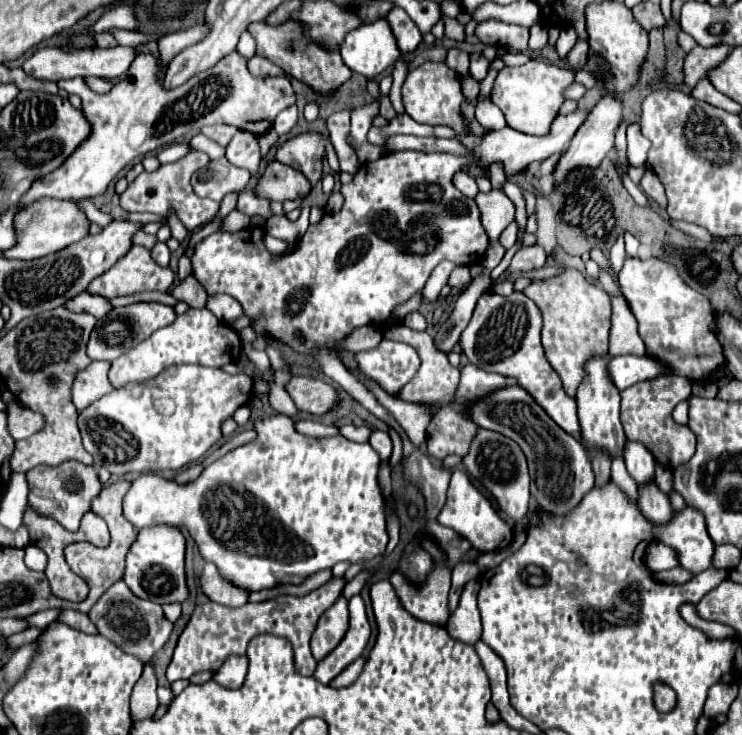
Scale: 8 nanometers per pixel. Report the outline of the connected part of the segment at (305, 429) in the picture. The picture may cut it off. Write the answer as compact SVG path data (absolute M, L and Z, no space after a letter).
M298 421L296 423L296 431L302 433L302 435L306 435L306 437L312 437L312 439L340 435L338 427L334 427L334 425L320 425L316 421Z

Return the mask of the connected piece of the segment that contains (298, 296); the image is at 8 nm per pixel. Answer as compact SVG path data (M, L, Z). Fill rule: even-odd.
M396 151L396 153L388 153L384 157L380 157L378 161L372 161L372 163L362 163L358 173L354 175L354 179L348 183L348 185L342 185L342 195L344 195L344 207L338 211L338 213L328 213L324 215L316 225L310 225L308 231L304 233L304 237L298 241L296 249L292 253L288 253L286 257L278 259L278 261L270 261L268 257L270 251L264 247L262 243L262 237L264 237L264 229L260 227L248 227L248 229L242 229L238 233L216 233L216 235L210 235L206 237L204 241L200 241L196 245L196 251L194 251L194 257L192 257L192 275L200 281L200 285L204 287L208 295L218 295L218 293L226 293L226 295L232 295L236 297L242 305L244 305L244 311L248 317L256 317L256 331L266 331L270 337L274 339L280 339L282 343L286 343L288 347L292 347L296 353L308 353L314 343L316 345L324 345L324 347L332 347L332 341L336 339L344 339L354 327L360 327L360 325L378 325L382 331L384 331L384 337L388 339L394 339L394 341L404 341L408 345L412 345L418 353L420 353L420 359L422 359L422 365L416 373L416 377L402 387L402 391L398 393L400 399L404 401L412 401L412 403L430 403L430 405L446 405L454 399L454 391L458 387L458 379L460 379L460 371L456 367L452 367L446 359L444 353L440 353L440 349L434 347L434 339L428 335L428 333L422 333L422 331L412 331L404 325L388 325L388 317L390 317L390 311L394 309L394 305L400 305L408 299L412 299L418 291L424 289L432 269L448 259L448 261L454 261L456 265L472 265L474 261L482 261L488 245L490 245L490 239L486 235L486 229L482 225L482 219L480 219L480 211L474 203L474 199L470 197L464 197L458 189L454 189L452 185L452 175L456 171L460 171L462 165L476 165L472 159L464 159L464 157L456 157L456 155L450 155L450 153L422 153L422 151Z

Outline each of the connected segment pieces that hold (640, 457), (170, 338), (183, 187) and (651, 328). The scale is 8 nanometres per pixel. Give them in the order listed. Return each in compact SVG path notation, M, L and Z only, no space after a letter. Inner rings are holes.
M626 441L624 461L626 461L628 473L636 479L636 483L654 479L654 457L652 457L652 453L648 453L644 443Z
M188 309L184 315L178 315L176 321L168 327L158 329L150 339L142 341L122 357L112 361L110 367L110 383L118 389L120 385L128 385L132 381L148 381L168 369L170 365L180 365L180 363L192 363L192 365L204 365L204 367L214 367L220 369L222 365L234 363L242 353L242 343L238 333L220 321L212 311L204 309Z
M192 151L188 153L186 157L182 157L180 161L176 163L170 163L170 165L162 165L158 171L154 173L142 173L136 177L134 183L128 185L128 189L120 195L120 205L126 209L126 211L150 211L150 213L158 213L158 215L168 215L168 209L174 207L176 215L180 217L180 221L186 225L186 227L198 227L200 223L204 221L210 221L216 211L218 211L218 203L216 201L210 201L210 199L200 199L194 191L192 191L192 185L190 185L190 177L196 169L208 165L208 155L202 153L202 151Z
M626 257L618 275L620 291L626 297L636 321L638 331L646 343L646 353L668 365L672 375L688 379L708 379L716 367L722 367L724 353L712 331L712 305L710 301L690 289L676 273L674 265L658 257L636 259Z

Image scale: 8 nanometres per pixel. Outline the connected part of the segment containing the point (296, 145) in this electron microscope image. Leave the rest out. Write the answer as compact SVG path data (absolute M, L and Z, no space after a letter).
M300 133L276 147L276 159L302 171L312 187L322 177L322 157L327 157L334 172L341 172L331 142L320 133Z

